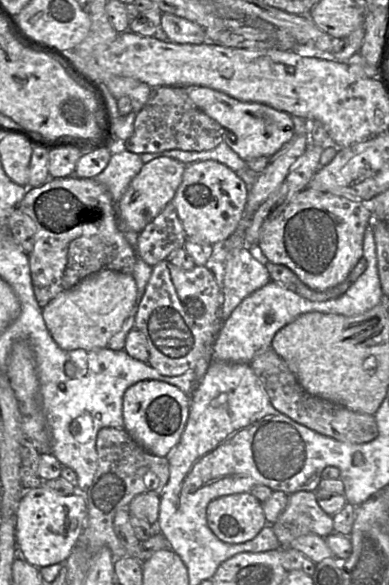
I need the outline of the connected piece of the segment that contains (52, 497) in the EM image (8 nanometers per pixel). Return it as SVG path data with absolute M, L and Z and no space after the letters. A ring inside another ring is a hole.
M43 484L25 490L19 501L16 516L18 556L39 569L56 563L65 565L86 527L86 519L87 500L85 494L79 491L62 495Z

